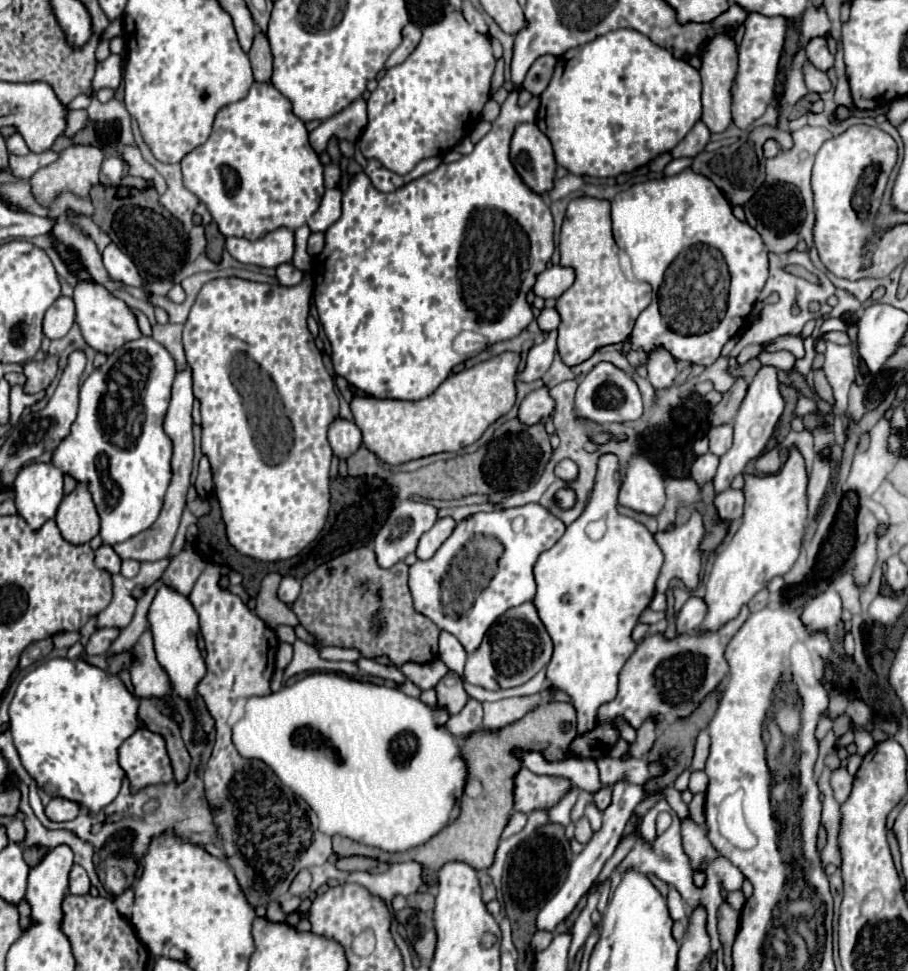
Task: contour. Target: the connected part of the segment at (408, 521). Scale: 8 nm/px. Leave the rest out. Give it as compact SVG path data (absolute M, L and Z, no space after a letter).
M403 500L395 502L387 522L381 526L381 530L375 536L375 554L381 568L391 568L393 564L401 562L407 554L415 552L419 538L435 524L437 510L427 502L415 502L415 500Z

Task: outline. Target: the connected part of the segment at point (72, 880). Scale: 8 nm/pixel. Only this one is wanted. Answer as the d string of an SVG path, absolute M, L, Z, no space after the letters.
M75 864L71 868L71 874L69 874L69 892L71 894L87 894L89 888L91 888L91 882L89 882L85 868Z

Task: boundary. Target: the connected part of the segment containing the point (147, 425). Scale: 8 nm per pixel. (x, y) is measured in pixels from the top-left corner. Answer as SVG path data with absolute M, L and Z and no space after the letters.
M141 336L107 356L107 362L93 370L93 374L81 384L77 420L71 426L69 438L65 438L65 442L61 442L55 450L53 464L57 464L65 474L71 474L75 480L89 484L93 502L101 516L99 534L105 544L125 542L141 530L147 530L159 516L163 496L171 480L171 442L163 432L163 418L169 406L175 374L175 360L165 346L153 338Z

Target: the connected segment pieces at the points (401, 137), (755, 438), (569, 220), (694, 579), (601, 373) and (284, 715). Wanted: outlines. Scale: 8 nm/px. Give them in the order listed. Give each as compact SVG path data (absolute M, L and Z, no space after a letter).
M449 10L443 20L423 28L421 42L413 50L413 54L399 66L385 72L379 80L377 88L371 92L367 110L369 124L359 138L359 148L365 158L379 160L385 168L407 174L419 160L431 156L443 156L451 148L455 148L465 136L469 136L471 128L481 120L481 112L485 102L489 100L491 76L495 68L495 56L491 50L491 42L485 34L473 30L461 12Z
M763 364L763 366L757 370L753 382L749 384L747 396L745 396L745 400L743 400L743 404L741 404L741 408L739 408L735 420L733 420L735 438L733 438L731 450L729 450L725 456L721 456L717 474L715 474L715 478L713 478L715 494L725 492L725 490L731 486L733 478L745 470L747 462L749 462L749 460L755 460L757 456L761 456L761 452L763 452L767 440L771 438L773 428L775 428L775 424L777 424L777 420L779 420L779 416L781 416L781 412L783 412L783 406L785 406L785 402L783 402L783 398L781 398L781 394L779 394L777 368L775 368L775 366L769 366L769 364Z
M581 196L571 200L561 228L559 250L563 246L561 266L575 270L573 286L557 298L555 310L561 316L557 350L567 366L577 366L591 358L599 348L625 342L641 310L651 302L647 282L631 282L619 268L619 248L611 234L611 202Z
M693 512L687 524L653 534L657 546L665 556L661 574L657 578L657 592L665 592L673 578L679 578L689 590L695 590L699 586L699 572L701 572L699 544L703 532L705 530L701 514Z
M601 362L597 364L581 382L577 388L577 400L575 400L575 416L579 420L595 420L595 422L613 422L613 420L637 420L643 414L643 402L641 394L637 390L637 384L629 374L615 368L613 364Z
M315 672L309 674L301 680L297 680L291 686L283 686L279 692L271 692L267 696L251 696L245 704L245 718L239 720L233 726L233 744L237 748L237 752L243 758L255 758L255 760L263 760L275 774L277 778L281 778L281 782L285 782L285 786L289 786L297 796L305 798L305 802L309 802L309 806L315 810L315 814L319 816L319 830L335 836L341 834L345 838L351 838L355 842L367 844L367 846L377 846L385 852L401 852L401 850L409 850L413 846L419 846L423 842L427 842L433 834L437 834L451 818L451 810L455 806L455 802L461 798L463 792L463 784L465 784L465 762L461 758L461 748L455 742L455 738L443 728L443 724L447 722L449 714L441 708L427 708L421 700L409 698L403 692L395 690L395 688L387 688L387 686L375 686L371 682L357 682L351 678L343 678L337 674L325 674L325 672Z

